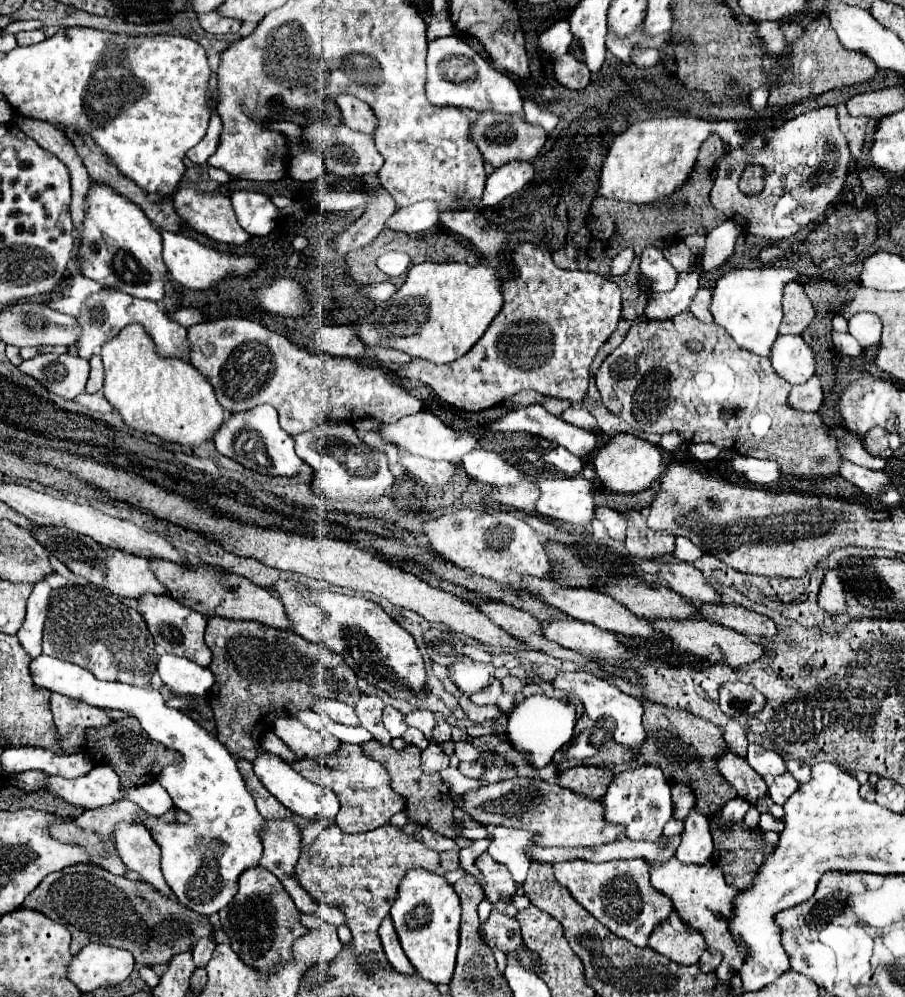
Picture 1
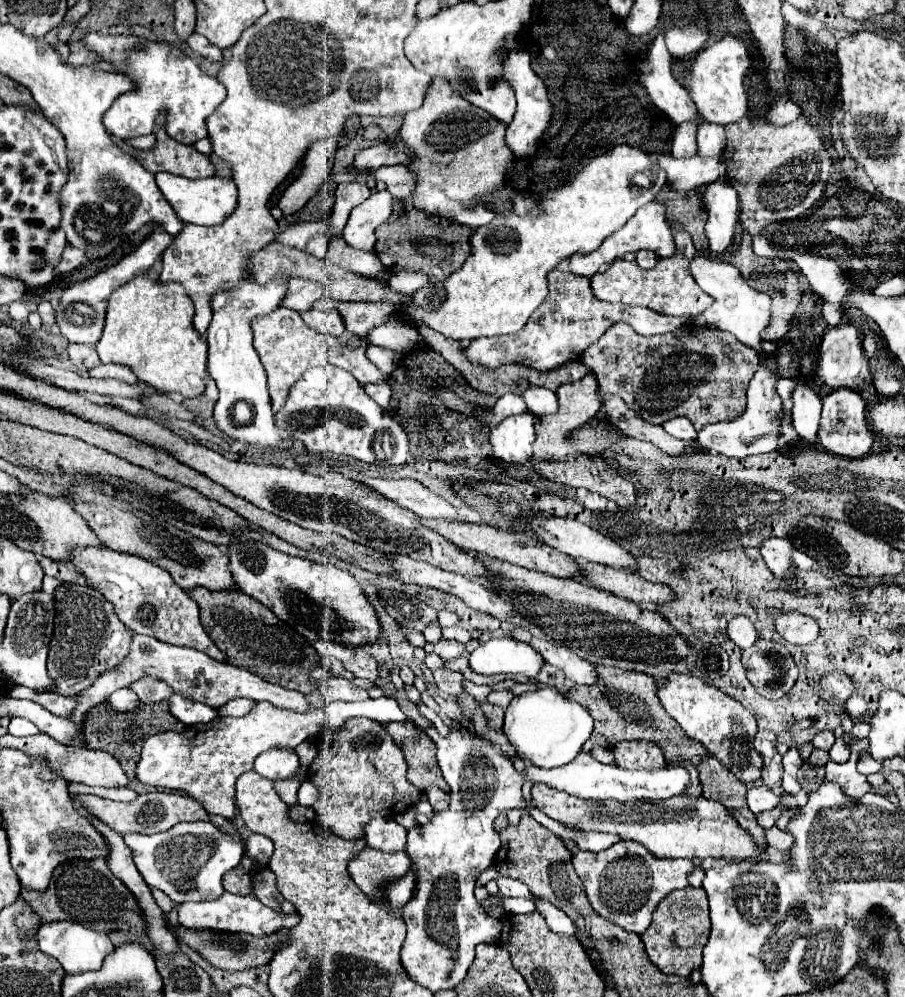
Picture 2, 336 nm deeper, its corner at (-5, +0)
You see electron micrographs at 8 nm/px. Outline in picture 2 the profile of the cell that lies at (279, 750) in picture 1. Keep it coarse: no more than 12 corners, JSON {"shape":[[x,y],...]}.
{"shape":[[259,702],[147,738],[141,784],[235,818],[235,780],[295,750],[325,712]]}

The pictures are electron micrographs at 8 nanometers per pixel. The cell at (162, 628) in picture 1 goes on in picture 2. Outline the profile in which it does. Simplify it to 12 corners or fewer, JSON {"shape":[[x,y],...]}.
{"shape":[[111,548],[71,560],[135,634],[225,662],[197,602],[159,566]]}

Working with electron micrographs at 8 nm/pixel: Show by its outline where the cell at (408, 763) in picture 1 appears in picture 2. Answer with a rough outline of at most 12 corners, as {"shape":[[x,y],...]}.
{"shape":[[389,722],[385,730],[403,750],[407,780],[419,790],[439,786],[435,742],[413,722]]}

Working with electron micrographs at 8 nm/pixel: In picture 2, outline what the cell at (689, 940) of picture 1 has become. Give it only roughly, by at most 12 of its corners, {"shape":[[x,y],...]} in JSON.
{"shape":[[703,888],[673,890],[641,934],[663,974],[687,978],[709,938]]}

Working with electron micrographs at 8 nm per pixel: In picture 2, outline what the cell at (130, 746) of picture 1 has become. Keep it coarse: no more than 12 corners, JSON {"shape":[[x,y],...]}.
{"shape":[[167,702],[115,714],[91,708],[83,732],[91,748],[123,764],[129,788],[139,784],[135,764],[149,736],[185,732]]}

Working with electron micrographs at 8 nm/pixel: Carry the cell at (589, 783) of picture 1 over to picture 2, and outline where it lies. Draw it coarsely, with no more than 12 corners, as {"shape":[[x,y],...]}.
{"shape":[[619,742],[615,764],[627,770],[659,770],[663,752],[653,742]]}

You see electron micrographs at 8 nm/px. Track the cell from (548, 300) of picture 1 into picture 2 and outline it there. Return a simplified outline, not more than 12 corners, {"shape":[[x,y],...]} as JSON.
{"shape":[[555,268],[519,334],[471,340],[467,360],[539,372],[581,360],[603,330],[643,336],[685,324],[599,302],[591,280]]}

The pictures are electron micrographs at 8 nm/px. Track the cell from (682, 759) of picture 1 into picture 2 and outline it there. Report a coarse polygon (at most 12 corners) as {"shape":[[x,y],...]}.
{"shape":[[597,666],[567,698],[595,720],[583,752],[655,742],[665,762],[707,750],[659,706],[655,678]]}

